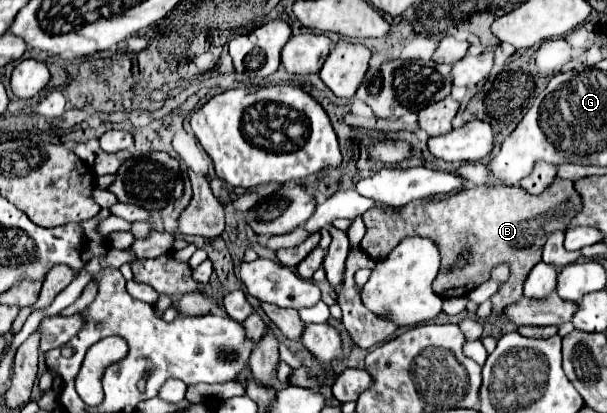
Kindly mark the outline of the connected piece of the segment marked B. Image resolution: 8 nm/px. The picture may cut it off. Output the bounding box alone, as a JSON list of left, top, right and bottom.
[360,179,581,315]

